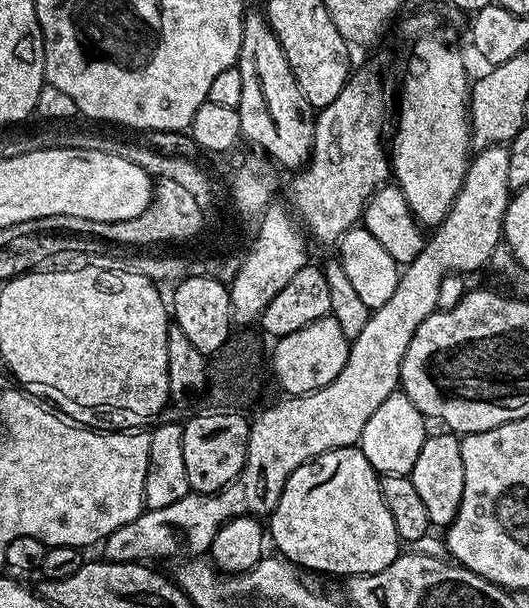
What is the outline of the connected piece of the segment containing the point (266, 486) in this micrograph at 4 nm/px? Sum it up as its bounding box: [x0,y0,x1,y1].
[101,145,512,562]

